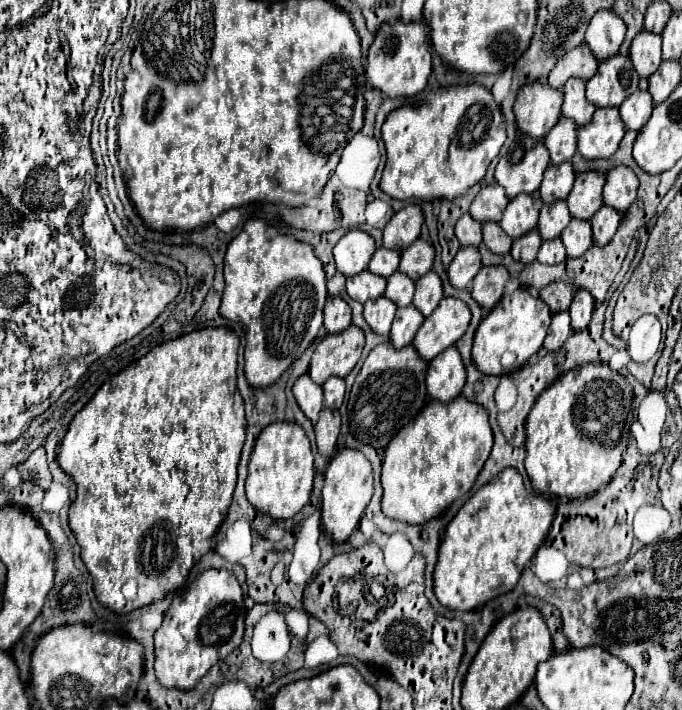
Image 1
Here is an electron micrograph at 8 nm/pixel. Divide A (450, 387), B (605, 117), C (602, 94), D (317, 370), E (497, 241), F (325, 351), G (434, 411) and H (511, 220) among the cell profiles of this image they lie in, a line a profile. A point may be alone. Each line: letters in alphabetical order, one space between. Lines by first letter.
A
B
C
D F
E
G
H

